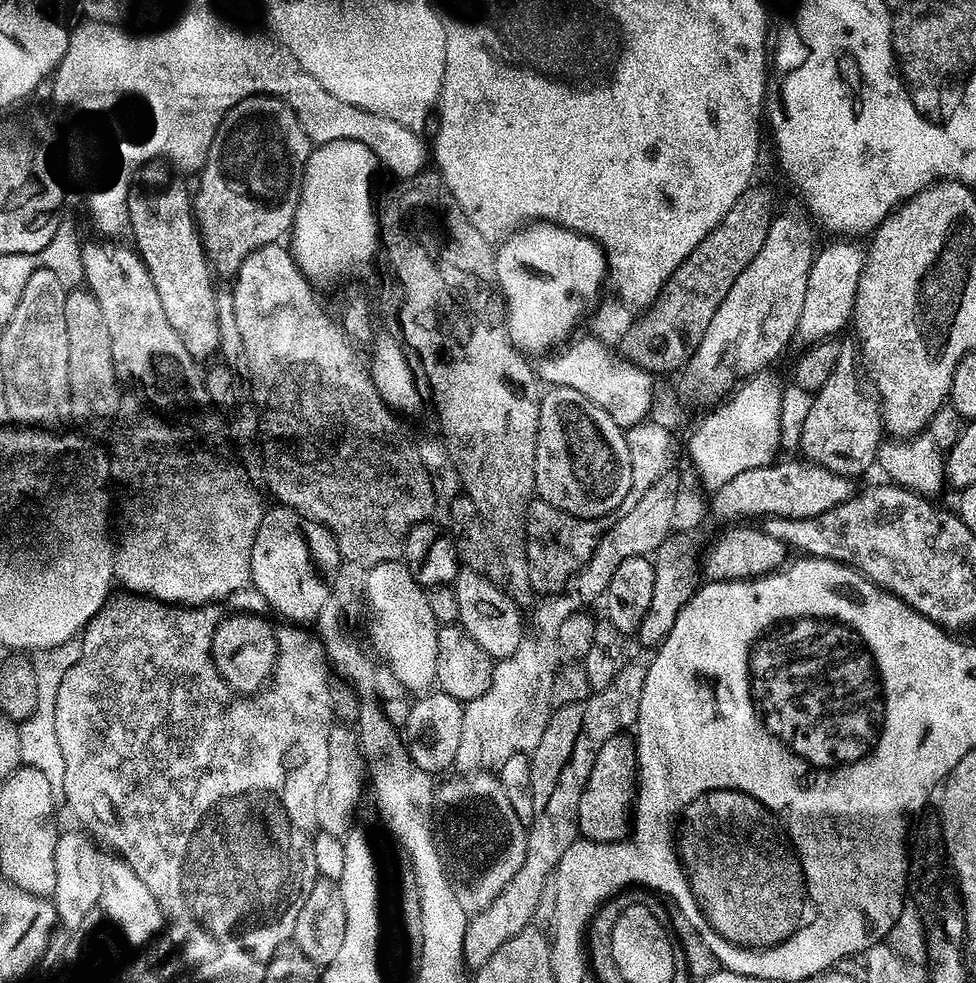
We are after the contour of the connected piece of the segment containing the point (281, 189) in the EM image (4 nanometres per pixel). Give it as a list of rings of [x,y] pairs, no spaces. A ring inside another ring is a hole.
[[[257,94],[238,102],[222,118],[210,146],[204,167],[199,169],[200,185],[194,188],[194,215],[204,251],[209,254],[228,252],[230,269],[236,270],[252,249],[272,244],[287,233],[296,217],[304,167],[314,145],[306,134],[300,116],[287,100],[278,96]]]

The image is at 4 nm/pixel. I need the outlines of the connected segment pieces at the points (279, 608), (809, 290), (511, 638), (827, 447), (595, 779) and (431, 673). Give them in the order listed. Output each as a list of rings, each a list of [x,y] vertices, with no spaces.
[[[269,507],[260,519],[250,558],[250,584],[282,619],[292,623],[289,625],[311,625],[326,607],[324,595],[329,594],[330,588],[328,590],[324,583],[342,564],[342,557],[336,549],[335,538],[324,525],[309,520],[293,508],[275,507]]]
[[[836,238],[833,244],[828,244],[824,249],[817,251],[812,257],[810,274],[806,282],[806,299],[802,301],[802,318],[798,318],[795,339],[801,340],[801,345],[818,344],[821,340],[835,337],[844,327],[849,327],[854,302],[858,294],[858,278],[862,278],[862,270],[866,259],[865,249],[859,248],[852,238]]]
[[[460,570],[454,581],[454,593],[457,600],[459,627],[493,661],[505,660],[518,650],[526,635],[526,624],[520,621],[522,609],[515,604],[511,595],[501,585],[493,584],[482,574]]]
[[[848,350],[841,351],[830,378],[815,389],[816,397],[804,416],[804,440],[812,451],[811,459],[849,478],[857,478],[876,464],[876,452],[886,432],[879,395],[864,380]]]
[[[621,734],[610,738],[598,750],[598,758],[594,758],[594,766],[590,770],[590,778],[582,790],[582,798],[578,802],[578,832],[585,840],[593,844],[610,844],[625,839],[630,832],[630,817],[634,812],[634,801],[638,791],[638,765],[636,762],[636,742],[631,735]]]
[[[395,563],[379,564],[365,575],[368,576],[364,580],[364,604],[368,607],[368,640],[372,643],[373,650],[380,655],[381,662],[388,667],[393,682],[408,692],[420,692],[436,678],[438,632],[428,612],[422,607],[426,600],[425,589],[421,587],[413,573],[411,576],[404,568],[396,572],[396,567]]]

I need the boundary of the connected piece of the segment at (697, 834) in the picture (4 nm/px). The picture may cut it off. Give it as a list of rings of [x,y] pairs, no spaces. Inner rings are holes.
[[[715,788],[698,798],[694,798],[685,806],[678,820],[678,851],[680,863],[684,865],[684,874],[688,878],[688,888],[694,894],[706,922],[718,935],[726,938],[726,942],[730,942],[734,947],[741,950],[773,948],[774,945],[781,944],[784,940],[789,940],[797,928],[801,927],[802,921],[805,919],[804,900],[806,904],[804,868],[800,864],[800,857],[796,855],[796,849],[790,843],[777,813],[773,812],[768,805],[763,804],[757,796],[752,796],[748,792],[740,792],[737,788]]]

